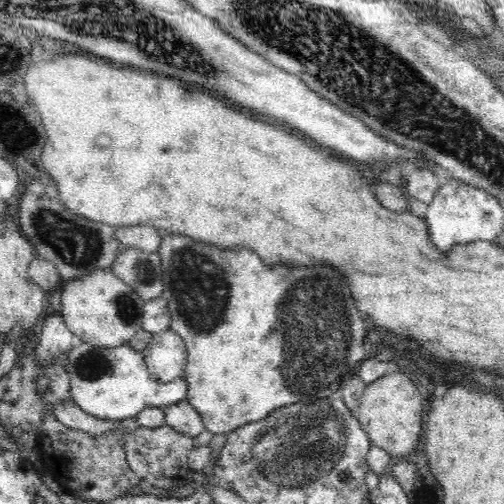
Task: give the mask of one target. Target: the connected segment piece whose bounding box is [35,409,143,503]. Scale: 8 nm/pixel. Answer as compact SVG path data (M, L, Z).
M48 409L35 433L42 464L58 480L67 494L77 500L105 503L128 495L128 488L139 486L142 477L132 471L126 460L125 436L129 431L109 430L94 437L88 432L67 428Z

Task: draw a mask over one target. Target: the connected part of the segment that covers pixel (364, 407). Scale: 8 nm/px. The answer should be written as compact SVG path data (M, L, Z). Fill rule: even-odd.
M388 372L367 386L356 417L371 442L378 448L383 448L396 460L416 452L422 432L422 412L426 411L426 407L418 388L408 380L408 376L404 376L402 372Z

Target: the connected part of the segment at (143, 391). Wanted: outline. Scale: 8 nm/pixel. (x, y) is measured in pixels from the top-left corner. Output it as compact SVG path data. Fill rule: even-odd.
M83 343L64 359L74 404L100 420L134 418L146 408L163 408L187 399L187 382L183 376L166 383L156 380L147 369L142 352L128 343L106 348Z

